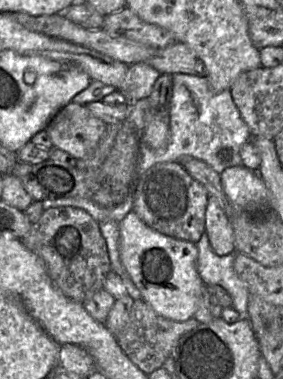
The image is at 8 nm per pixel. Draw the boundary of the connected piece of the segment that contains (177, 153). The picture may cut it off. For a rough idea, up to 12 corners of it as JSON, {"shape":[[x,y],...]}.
{"shape":[[174,73],[170,135],[141,141],[148,97],[127,121],[140,142],[137,175],[186,155],[219,174],[243,165],[252,135],[231,90]]}

